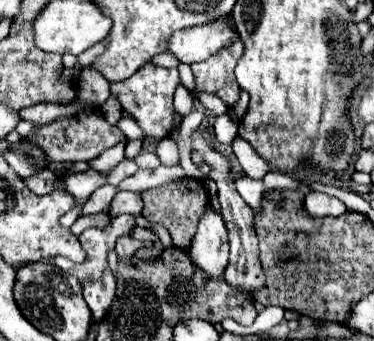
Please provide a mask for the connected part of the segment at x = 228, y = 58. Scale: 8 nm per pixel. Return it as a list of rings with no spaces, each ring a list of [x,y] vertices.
[[[238,40],[226,50],[216,52],[212,58],[192,64],[194,82],[198,92],[216,94],[224,100],[226,106],[234,106],[238,100],[238,86],[234,82],[234,66],[244,50],[244,44]]]

